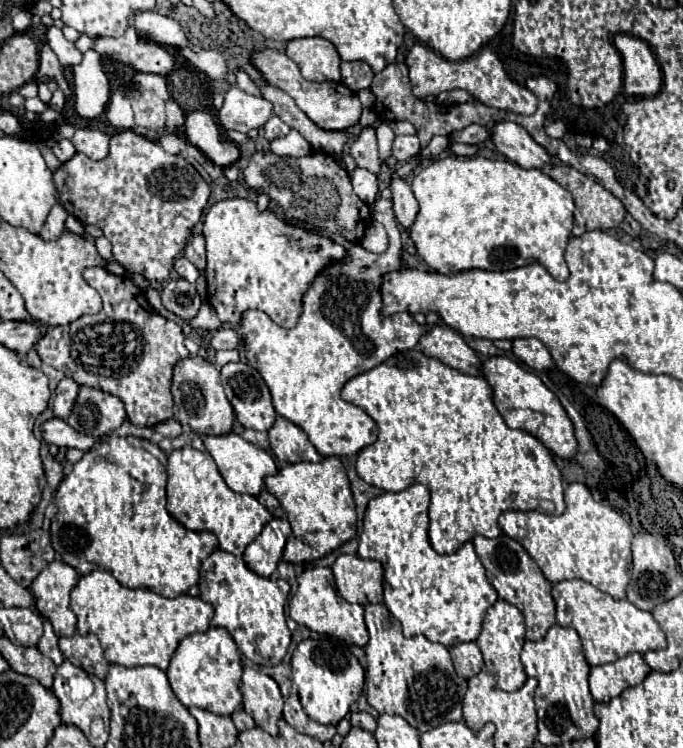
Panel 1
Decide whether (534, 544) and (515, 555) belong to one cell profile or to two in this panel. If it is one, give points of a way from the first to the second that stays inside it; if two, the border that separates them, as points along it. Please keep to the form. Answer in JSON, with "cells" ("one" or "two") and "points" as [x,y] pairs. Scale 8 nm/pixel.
{"cells":"two","points":[[501,534],[507,535],[510,539],[514,539],[514,541],[518,541],[542,572]]}

